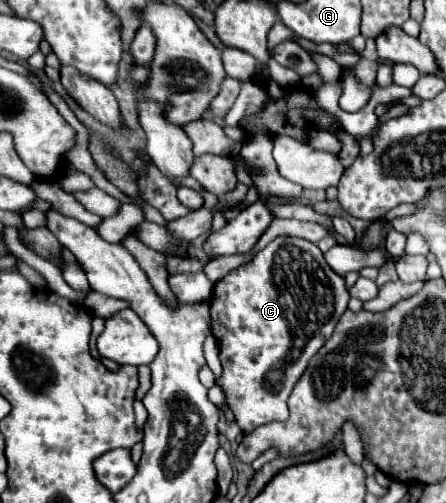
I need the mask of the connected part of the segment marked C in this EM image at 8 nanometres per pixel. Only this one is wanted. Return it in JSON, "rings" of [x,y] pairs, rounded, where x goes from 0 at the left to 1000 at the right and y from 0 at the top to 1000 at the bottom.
{"rings":[[[648,467],[617,471],[567,519],[513,539],[482,563],[473,586],[473,638],[478,670],[491,686],[491,718],[500,726],[500,746],[487,753],[487,765],[500,773],[509,805],[545,861],[608,837],[643,837],[643,793],[661,761],[688,734],[693,714],[742,670],[778,602],[783,583],[774,575],[774,555],[729,523],[715,491],[688,475]]]}

